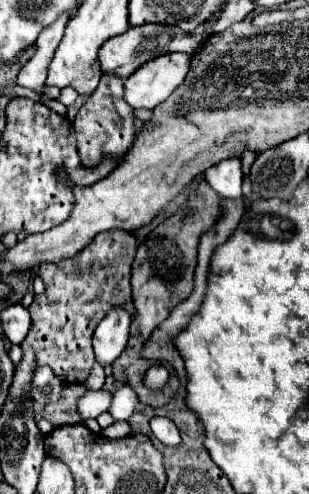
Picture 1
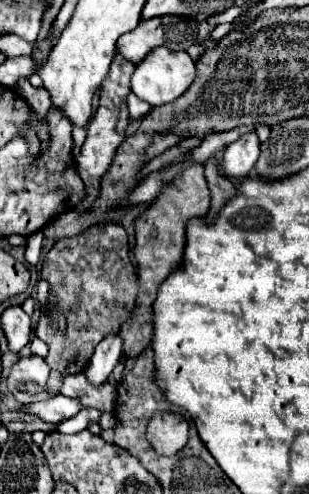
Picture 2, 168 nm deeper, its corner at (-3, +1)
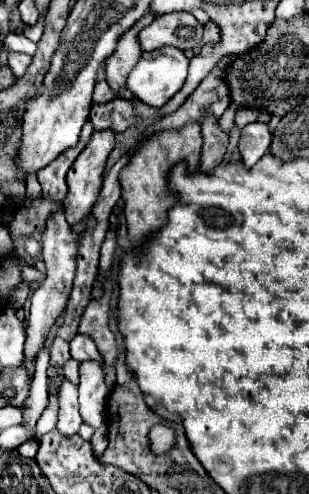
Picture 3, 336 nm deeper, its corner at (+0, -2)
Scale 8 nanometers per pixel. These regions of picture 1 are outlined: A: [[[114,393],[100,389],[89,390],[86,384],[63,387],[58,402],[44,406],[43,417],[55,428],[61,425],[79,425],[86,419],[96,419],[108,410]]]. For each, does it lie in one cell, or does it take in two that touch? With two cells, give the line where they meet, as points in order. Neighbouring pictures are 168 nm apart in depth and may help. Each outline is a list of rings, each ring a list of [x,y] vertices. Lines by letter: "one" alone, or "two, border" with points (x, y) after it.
A: two, border (88, 389), (77, 401), (77, 410), (85, 419)

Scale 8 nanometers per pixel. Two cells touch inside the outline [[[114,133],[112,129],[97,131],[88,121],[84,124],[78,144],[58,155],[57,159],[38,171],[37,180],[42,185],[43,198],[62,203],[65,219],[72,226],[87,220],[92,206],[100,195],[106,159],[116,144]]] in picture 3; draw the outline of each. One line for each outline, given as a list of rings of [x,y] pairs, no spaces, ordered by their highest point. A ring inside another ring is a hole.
[[[86,122],[78,144],[58,155],[57,159],[43,167],[43,170],[38,171],[37,180],[42,185],[43,198],[48,198],[51,202],[63,202],[67,193],[66,174],[76,161],[78,154],[82,152],[83,147],[88,144],[94,131],[92,123]]]
[[[112,129],[95,130],[88,144],[83,147],[82,152],[78,154],[76,161],[74,161],[74,164],[66,174],[67,193],[62,202],[62,212],[64,212],[67,223],[72,226],[87,220],[92,206],[94,206],[100,195],[100,190],[103,187],[106,159],[114,149],[114,144],[116,144],[114,133],[115,131]]]

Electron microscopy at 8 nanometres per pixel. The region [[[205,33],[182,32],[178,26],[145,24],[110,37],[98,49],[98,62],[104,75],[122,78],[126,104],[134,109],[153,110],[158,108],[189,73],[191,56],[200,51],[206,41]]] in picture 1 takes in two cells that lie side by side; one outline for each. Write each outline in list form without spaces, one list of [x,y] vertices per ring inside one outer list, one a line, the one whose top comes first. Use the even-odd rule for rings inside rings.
[[[151,23],[129,27],[126,32],[110,37],[102,43],[98,49],[98,62],[104,75],[126,80],[147,61],[153,60],[155,57],[169,55],[169,53],[185,53],[187,56],[194,56],[200,51],[206,39],[205,33],[182,32],[182,29],[179,29],[178,26]]]
[[[169,53],[147,61],[123,82],[126,104],[133,110],[158,108],[185,81],[190,65],[191,56],[185,53]]]

